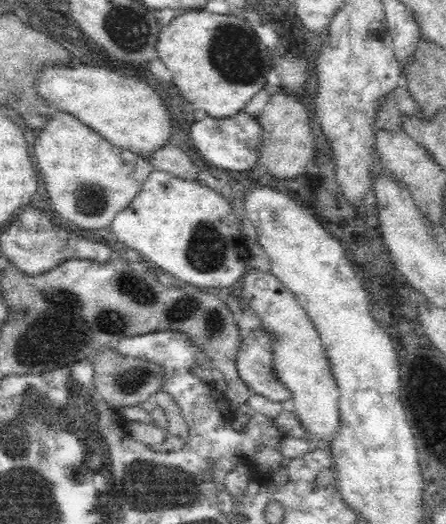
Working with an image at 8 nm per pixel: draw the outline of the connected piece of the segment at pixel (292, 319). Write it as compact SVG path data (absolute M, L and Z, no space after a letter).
M250 268L236 286L236 292L240 294L244 306L250 306L254 312L258 312L256 316L260 318L260 328L272 334L274 370L284 388L292 390L288 408L308 430L308 436L314 444L318 440L332 442L340 432L340 390L334 380L330 360L326 358L324 342L320 340L320 334L310 322L306 310L300 306L292 290L288 290L272 272L264 274Z

